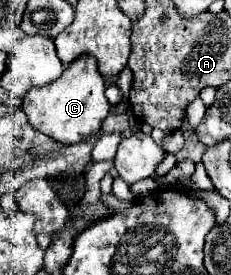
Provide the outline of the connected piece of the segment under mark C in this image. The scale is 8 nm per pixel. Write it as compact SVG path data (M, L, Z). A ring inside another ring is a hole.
M77 57L77 61L73 61L73 65L69 65L57 81L29 89L23 99L23 111L37 131L65 145L81 143L89 135L97 133L101 121L111 111L111 105L105 97L105 79L101 73L97 73L97 61L93 61L93 57Z

